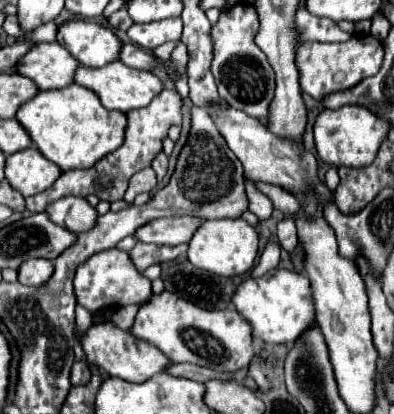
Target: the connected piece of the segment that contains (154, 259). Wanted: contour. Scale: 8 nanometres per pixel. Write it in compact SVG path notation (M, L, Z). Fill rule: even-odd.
M138 242L128 254L130 254L130 260L134 262L136 270L144 272L148 266L176 260L178 256L184 256L186 250L188 250L188 244L170 248L170 246L142 246L142 242Z

